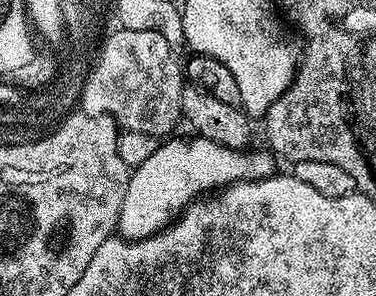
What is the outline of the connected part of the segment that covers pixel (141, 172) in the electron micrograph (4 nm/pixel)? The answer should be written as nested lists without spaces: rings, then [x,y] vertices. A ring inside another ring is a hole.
[[[170,137],[162,141],[144,164],[139,164],[127,184],[125,207],[119,212],[117,230],[120,237],[136,240],[146,238],[170,226],[190,202],[216,192],[233,182],[258,182],[271,178],[275,173],[275,158],[268,149],[236,150],[213,140],[193,140]]]

